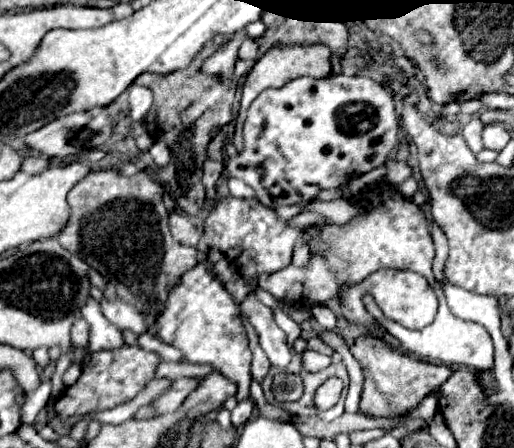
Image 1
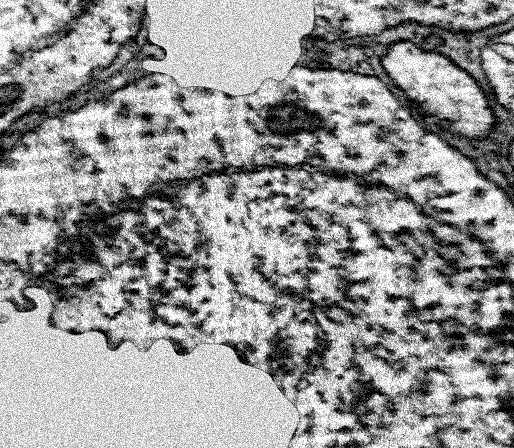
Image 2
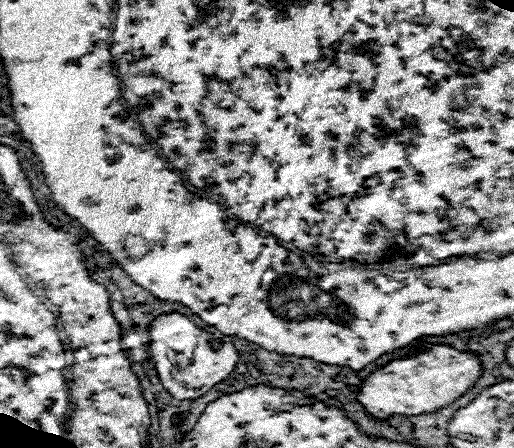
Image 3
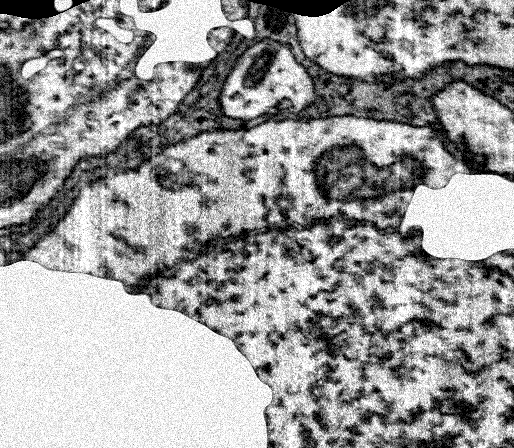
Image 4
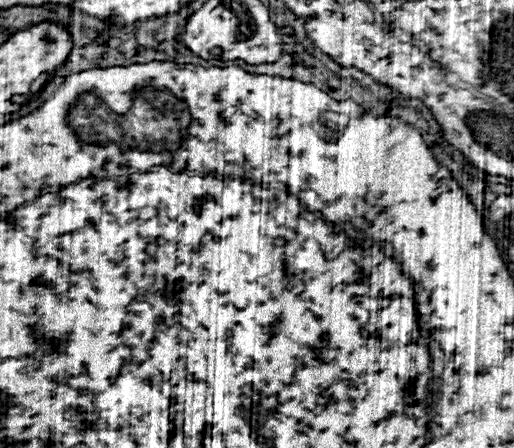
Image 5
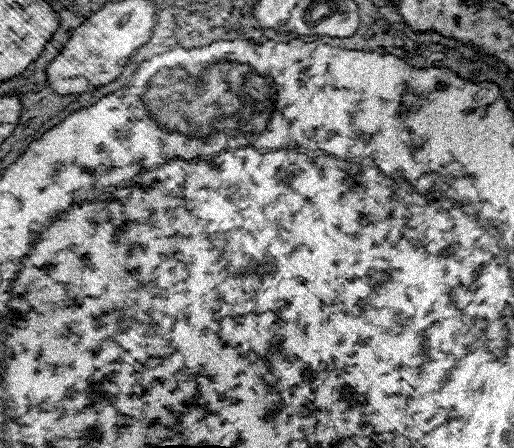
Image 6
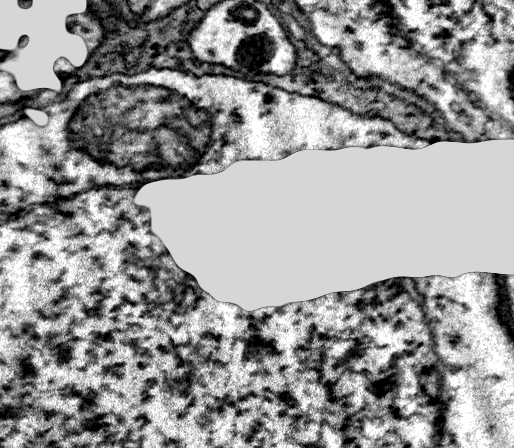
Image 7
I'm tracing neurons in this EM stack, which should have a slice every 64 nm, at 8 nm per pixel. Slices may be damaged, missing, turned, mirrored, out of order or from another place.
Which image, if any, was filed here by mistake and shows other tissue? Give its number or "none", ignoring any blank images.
1

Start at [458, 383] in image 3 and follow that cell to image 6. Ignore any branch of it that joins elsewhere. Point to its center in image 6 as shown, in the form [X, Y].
[92, 57]

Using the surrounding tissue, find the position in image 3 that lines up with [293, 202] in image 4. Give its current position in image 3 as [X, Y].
[255, 257]

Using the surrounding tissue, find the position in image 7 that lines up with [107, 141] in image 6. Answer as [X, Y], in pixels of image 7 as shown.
[37, 162]

